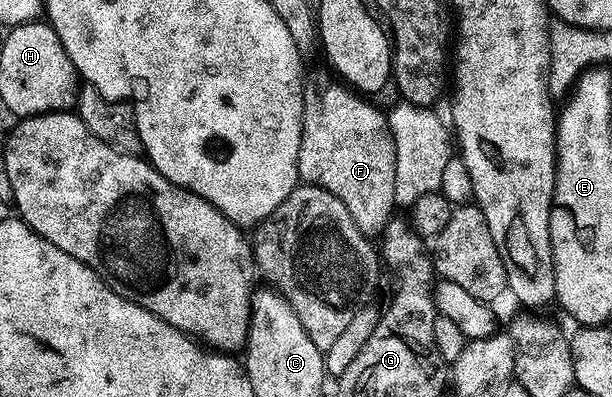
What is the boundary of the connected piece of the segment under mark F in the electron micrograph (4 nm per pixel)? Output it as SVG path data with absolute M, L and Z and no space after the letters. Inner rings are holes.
M312 83L304 86L302 139L298 147L300 181L322 187L342 199L363 233L380 235L398 209L394 195L394 139L385 110L375 109L368 102L371 100L340 85L325 89Z

